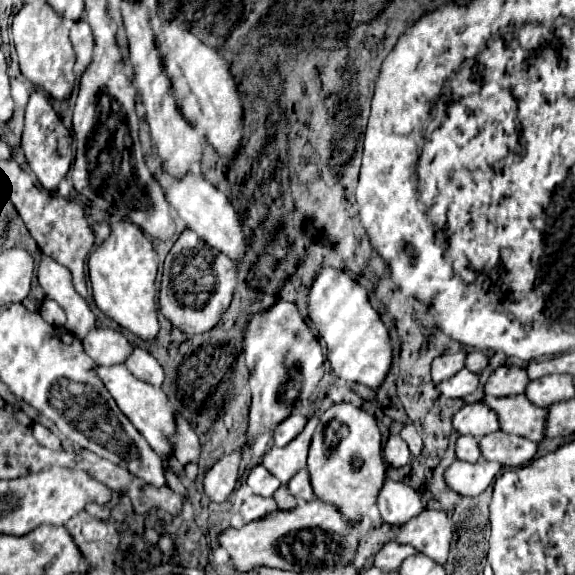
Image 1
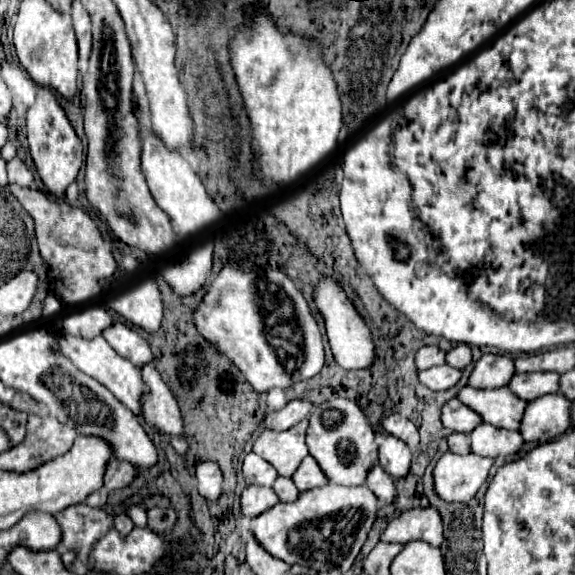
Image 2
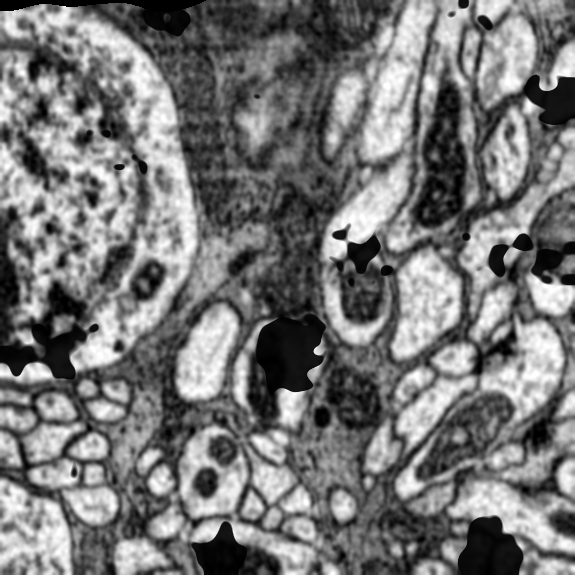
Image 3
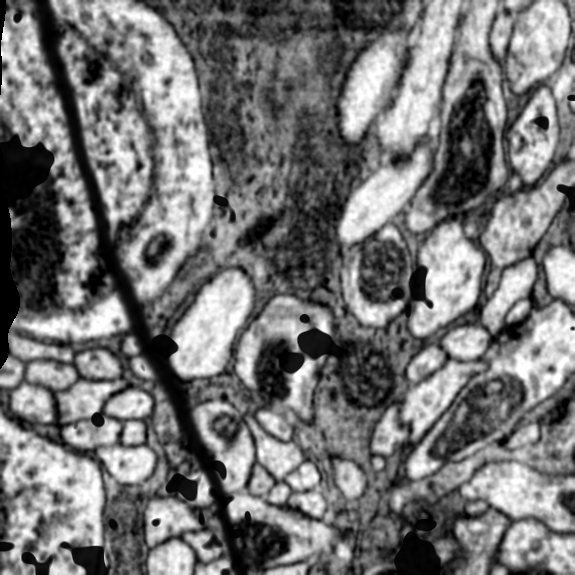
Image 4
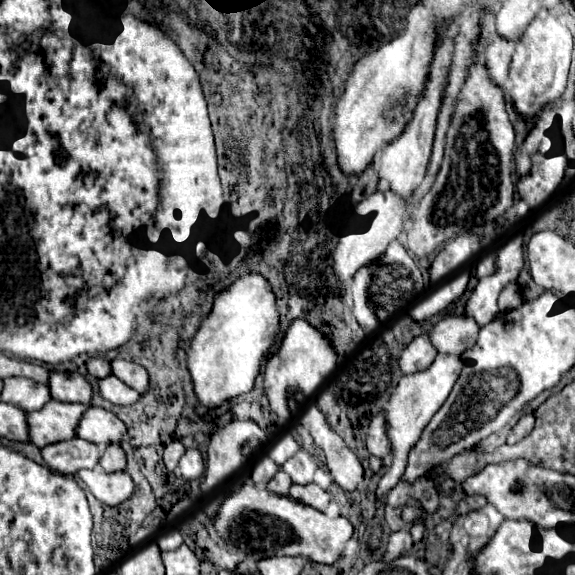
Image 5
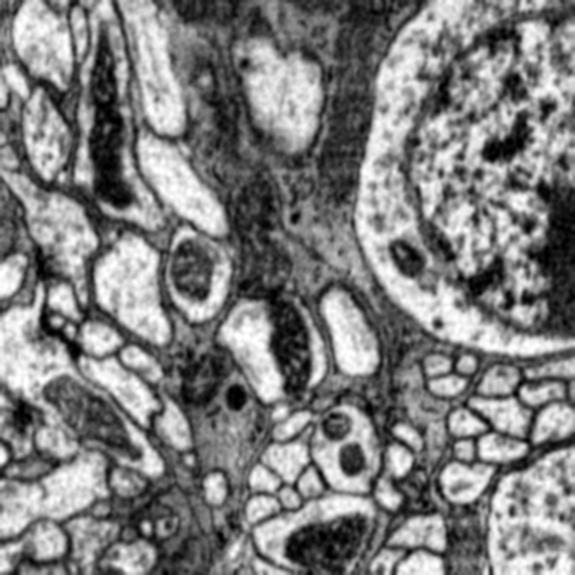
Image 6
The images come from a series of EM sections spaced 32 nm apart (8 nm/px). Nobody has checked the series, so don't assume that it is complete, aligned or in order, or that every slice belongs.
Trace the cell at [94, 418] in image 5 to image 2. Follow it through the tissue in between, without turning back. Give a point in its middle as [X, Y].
[456, 416]

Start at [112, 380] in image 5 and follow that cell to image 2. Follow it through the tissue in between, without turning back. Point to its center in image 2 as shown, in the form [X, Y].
[442, 379]

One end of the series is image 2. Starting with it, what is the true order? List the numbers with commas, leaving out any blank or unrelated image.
2, 6, 3, 4, 1, 5

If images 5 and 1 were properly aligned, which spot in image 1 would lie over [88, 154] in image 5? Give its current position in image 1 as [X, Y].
[490, 149]

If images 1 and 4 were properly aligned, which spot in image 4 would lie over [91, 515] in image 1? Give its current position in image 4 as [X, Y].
[483, 511]

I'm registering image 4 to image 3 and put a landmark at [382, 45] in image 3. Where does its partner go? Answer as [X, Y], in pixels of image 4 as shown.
[411, 22]

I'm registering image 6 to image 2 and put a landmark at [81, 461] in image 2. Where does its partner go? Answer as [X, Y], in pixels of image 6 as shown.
[87, 471]

